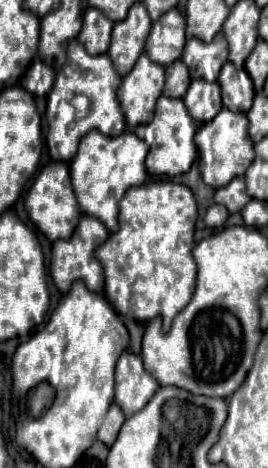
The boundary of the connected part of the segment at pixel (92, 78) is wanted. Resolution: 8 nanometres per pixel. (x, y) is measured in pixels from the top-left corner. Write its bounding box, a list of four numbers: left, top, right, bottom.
[45,39,126,163]

